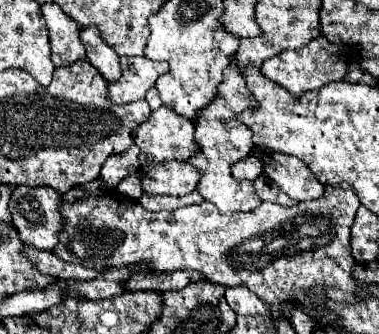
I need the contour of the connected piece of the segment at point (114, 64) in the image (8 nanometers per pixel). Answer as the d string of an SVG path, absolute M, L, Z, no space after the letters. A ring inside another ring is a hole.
M95 27L81 29L79 33L81 43L85 45L87 51L87 61L101 71L107 83L117 81L121 77L121 67L119 67L119 55L99 37Z

